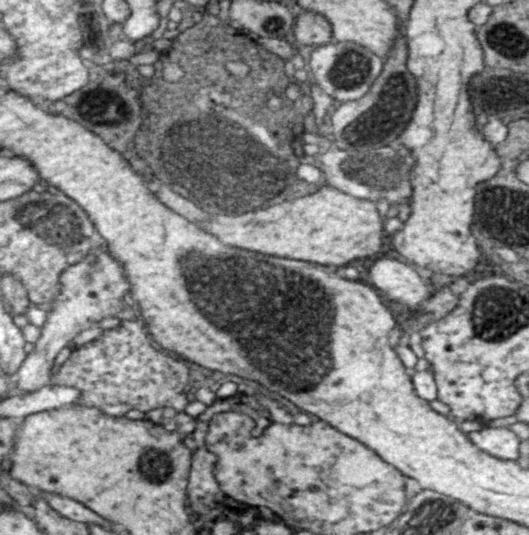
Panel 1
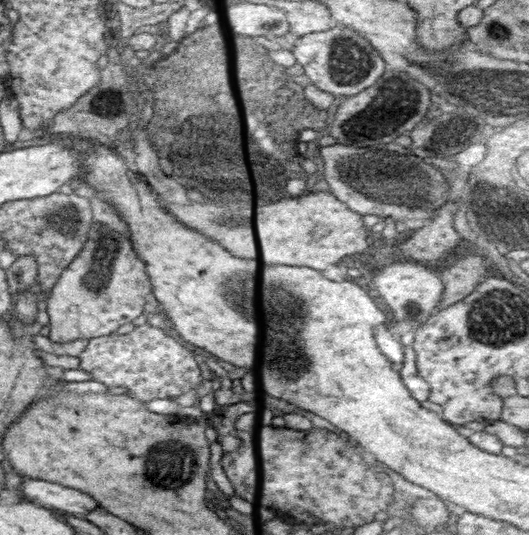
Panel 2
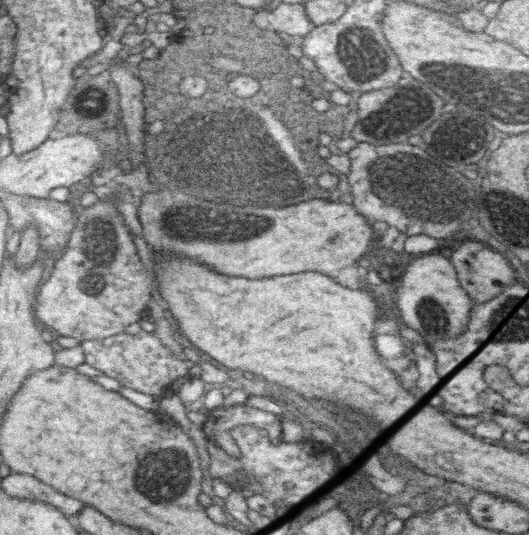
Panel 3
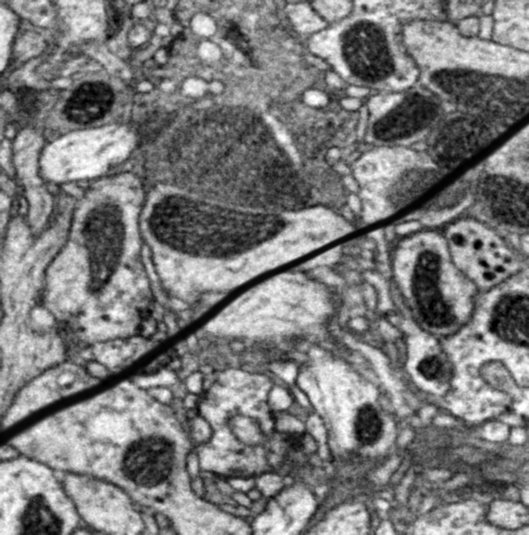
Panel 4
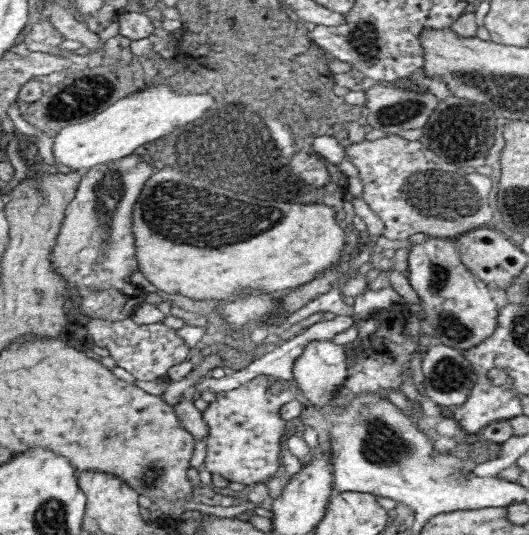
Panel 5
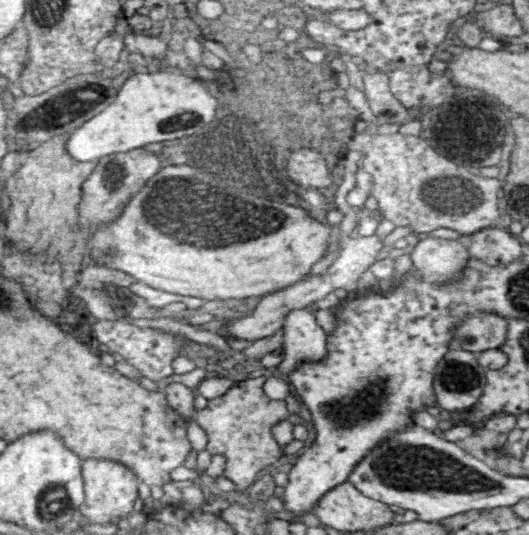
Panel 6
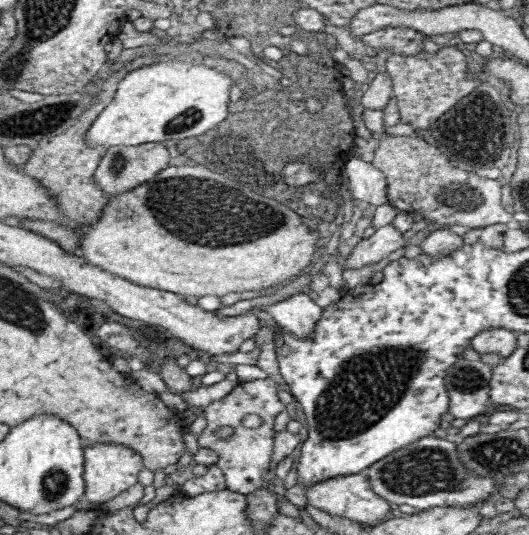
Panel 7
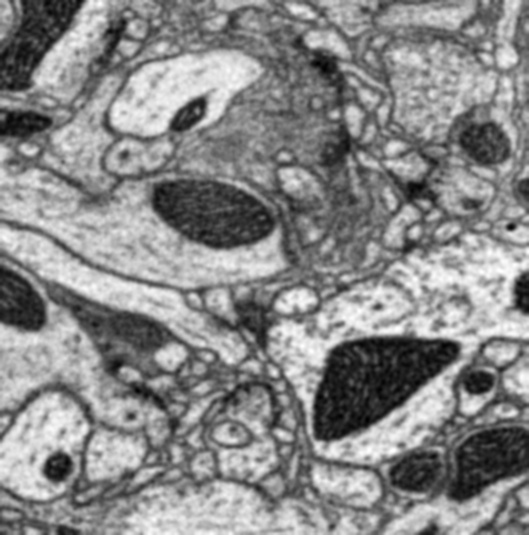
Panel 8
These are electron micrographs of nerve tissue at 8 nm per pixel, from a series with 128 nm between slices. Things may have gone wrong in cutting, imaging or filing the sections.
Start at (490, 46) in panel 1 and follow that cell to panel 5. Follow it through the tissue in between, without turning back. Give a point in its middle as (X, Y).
(513, 22)

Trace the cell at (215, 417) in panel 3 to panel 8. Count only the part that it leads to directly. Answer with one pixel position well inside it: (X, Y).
(253, 405)

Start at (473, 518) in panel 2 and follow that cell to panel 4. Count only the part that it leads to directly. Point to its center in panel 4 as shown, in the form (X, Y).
(510, 514)

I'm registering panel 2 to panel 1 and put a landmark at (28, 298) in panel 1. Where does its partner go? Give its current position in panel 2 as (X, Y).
(35, 298)

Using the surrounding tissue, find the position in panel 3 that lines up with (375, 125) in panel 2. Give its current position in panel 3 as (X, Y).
(385, 126)

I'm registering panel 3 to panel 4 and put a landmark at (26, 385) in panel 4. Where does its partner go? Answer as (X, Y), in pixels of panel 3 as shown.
(22, 376)

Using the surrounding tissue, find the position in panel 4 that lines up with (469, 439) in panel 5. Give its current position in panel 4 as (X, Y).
(466, 434)

